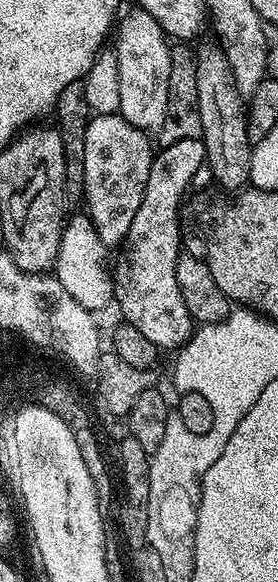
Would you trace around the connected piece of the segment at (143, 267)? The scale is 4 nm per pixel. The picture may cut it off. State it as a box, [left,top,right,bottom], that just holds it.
[113,138,206,352]

